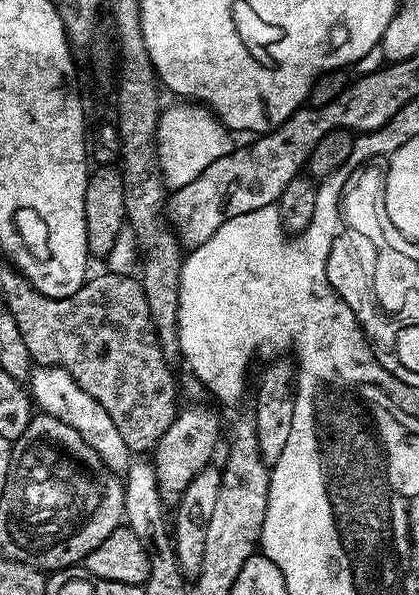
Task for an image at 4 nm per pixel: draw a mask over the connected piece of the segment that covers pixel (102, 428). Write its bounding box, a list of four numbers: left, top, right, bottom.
[29,365,133,474]

